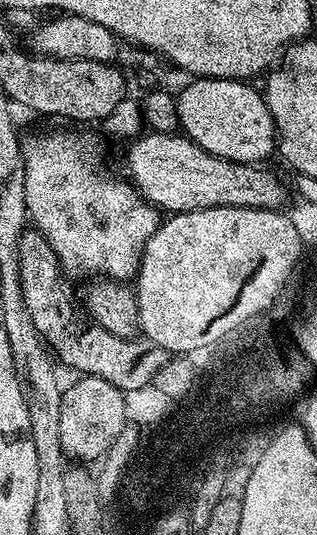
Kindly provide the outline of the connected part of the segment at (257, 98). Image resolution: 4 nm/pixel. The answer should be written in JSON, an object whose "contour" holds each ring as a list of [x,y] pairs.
{"contour":[[[192,78],[176,96],[178,118],[183,135],[202,150],[239,164],[259,165],[278,148],[276,124],[263,95],[242,80]]]}

